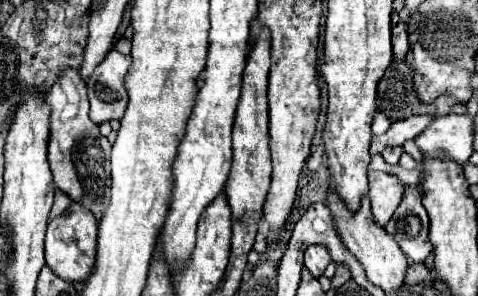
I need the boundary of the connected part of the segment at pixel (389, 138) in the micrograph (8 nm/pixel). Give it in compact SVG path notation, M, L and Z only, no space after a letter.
M429 114L411 116L407 120L399 120L385 134L373 136L369 152L371 154L381 154L383 148L387 148L387 146L403 146L405 140L409 140L409 138L415 140L433 120L435 120L435 116L429 116Z

